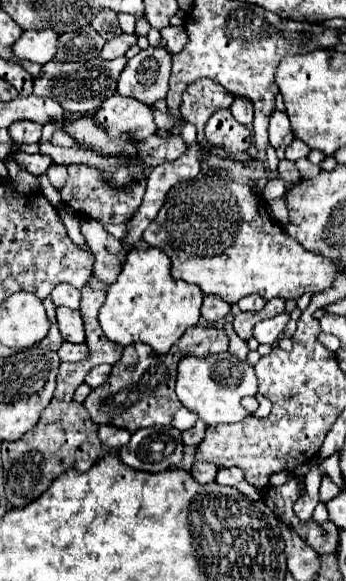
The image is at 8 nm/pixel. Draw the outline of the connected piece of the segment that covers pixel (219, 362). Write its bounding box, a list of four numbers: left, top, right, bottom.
[177,353,257,425]

